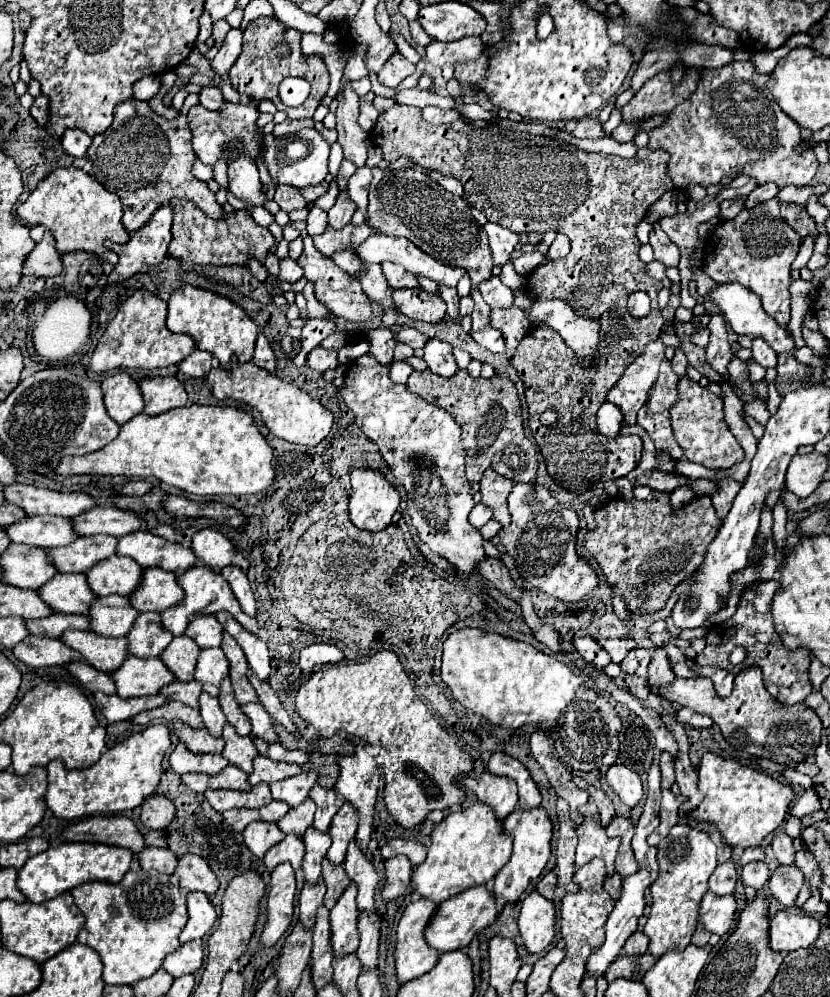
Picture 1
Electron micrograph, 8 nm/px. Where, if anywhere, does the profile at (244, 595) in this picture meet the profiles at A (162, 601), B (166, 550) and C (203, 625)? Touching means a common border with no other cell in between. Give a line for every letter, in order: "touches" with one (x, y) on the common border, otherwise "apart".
A: apart
B: apart
C: apart

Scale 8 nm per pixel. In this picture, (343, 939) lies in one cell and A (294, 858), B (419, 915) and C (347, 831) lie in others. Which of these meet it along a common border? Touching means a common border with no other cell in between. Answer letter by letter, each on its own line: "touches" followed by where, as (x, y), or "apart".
A: apart
B: apart
C: apart

